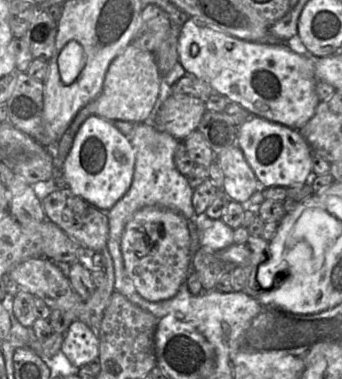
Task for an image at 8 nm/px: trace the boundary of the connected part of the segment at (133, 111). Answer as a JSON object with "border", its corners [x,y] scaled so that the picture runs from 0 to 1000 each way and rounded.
{"border":[[[380,113],[322,166],[307,195],[295,245],[234,288],[202,338],[164,375],[152,375],[135,388],[155,417],[155,470],[149,470],[149,480],[161,485],[158,443],[161,456],[181,449],[219,359],[257,309],[275,303],[316,319],[357,317],[392,327],[439,322],[439,311],[465,272],[468,227],[471,195],[450,142]]]}

